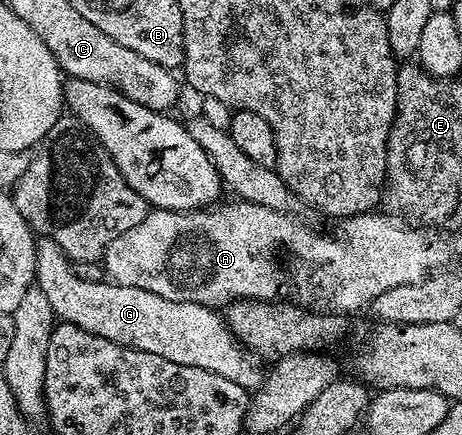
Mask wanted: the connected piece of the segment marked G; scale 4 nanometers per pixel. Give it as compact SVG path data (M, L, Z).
M40 238L35 245L35 283L49 297L49 305L53 305L56 320L72 323L85 333L93 333L97 337L105 337L105 341L113 341L122 347L137 349L145 353L157 353L157 357L165 357L165 361L174 361L177 365L189 365L193 369L209 369L217 373L217 377L226 377L236 385L248 389L258 389L265 382L260 360L252 355L242 343L236 339L226 318L216 308L206 307L200 303L178 303L165 297L157 297L157 293L149 293L145 289L137 289L129 285L102 281L94 283L91 279L82 279L75 275L76 268L70 259L61 257L59 246L52 239Z

